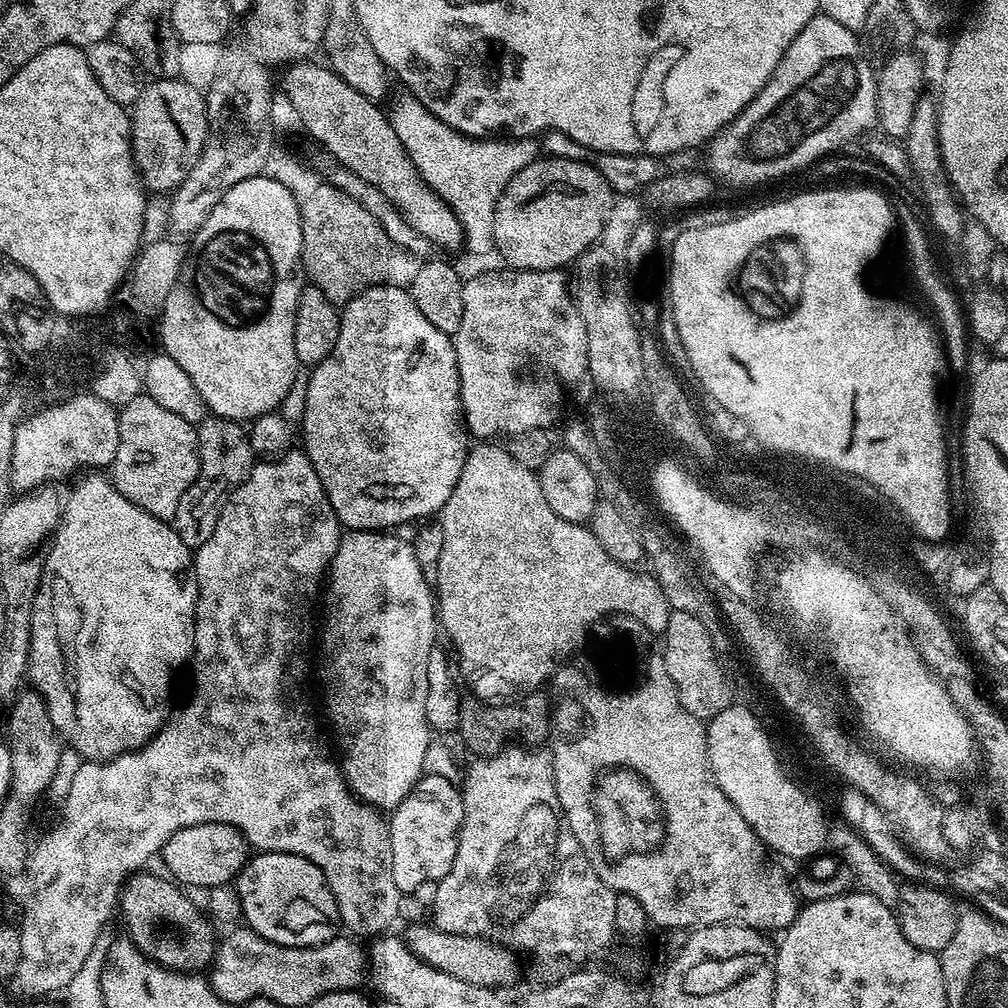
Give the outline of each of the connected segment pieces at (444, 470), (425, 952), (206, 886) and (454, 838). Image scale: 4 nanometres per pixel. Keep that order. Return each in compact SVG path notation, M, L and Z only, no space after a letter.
M391 282L376 284L358 294L349 304L343 305L340 312L340 329L338 342L334 342L334 350L323 362L311 369L306 390L306 410L302 421L304 428L304 445L302 451L310 458L318 478L322 482L322 490L326 490L326 498L334 510L337 520L345 529L358 532L373 530L396 530L399 524L407 520L423 521L432 518L443 508L446 498L450 498L450 490L458 482L458 474L462 474L464 459L468 457L469 449L464 443L470 440L466 431L464 414L460 410L460 379L458 378L458 362L456 361L456 345L453 337L433 326L418 306L414 306L414 298L407 287Z
M428 922L410 925L402 932L402 939L419 960L434 966L434 970L442 970L442 974L450 974L450 978L462 978L462 982L497 990L503 989L503 984L512 984L516 980L517 953L495 940L443 932Z
M206 822L178 830L178 834L171 836L164 844L162 859L168 867L167 875L175 883L189 889L209 890L219 884L232 884L235 881L250 859L250 845L248 839L234 826Z
M421 775L418 783L402 798L397 808L391 809L388 820L390 834L390 854L394 870L394 886L398 886L401 894L415 894L422 882L438 882L450 874L450 866L454 866L454 854L458 850L458 834L464 817L464 797L461 789L456 788L444 776Z

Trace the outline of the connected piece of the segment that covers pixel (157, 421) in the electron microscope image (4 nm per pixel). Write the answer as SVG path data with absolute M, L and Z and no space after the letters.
M147 394L126 402L118 412L118 454L114 454L110 465L112 485L146 514L171 522L182 494L190 490L200 469L196 429L197 425L158 406Z

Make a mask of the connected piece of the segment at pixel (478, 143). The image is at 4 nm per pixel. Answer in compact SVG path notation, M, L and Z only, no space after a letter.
M403 94L392 104L390 119L406 154L429 186L456 212L464 229L464 241L474 255L494 248L494 210L504 187L534 159L531 139L477 138L446 126L418 98Z

